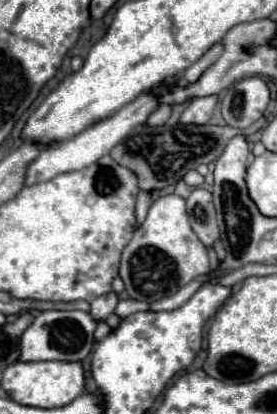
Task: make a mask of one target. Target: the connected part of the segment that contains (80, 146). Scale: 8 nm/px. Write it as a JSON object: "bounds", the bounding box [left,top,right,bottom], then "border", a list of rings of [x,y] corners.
{"bounds":[26,91,160,185],"border":[[[146,91],[142,95],[138,95],[132,103],[128,103],[126,107],[122,107],[120,111],[116,111],[112,117],[92,125],[90,129],[82,131],[80,135],[68,139],[68,141],[62,141],[58,145],[52,145],[48,149],[42,149],[40,155],[26,167],[26,185],[34,185],[34,183],[40,183],[40,181],[50,181],[54,179],[56,175],[62,175],[62,173],[70,173],[70,171],[78,171],[78,169],[84,169],[92,163],[96,163],[102,155],[110,153],[110,149],[120,143],[120,139],[124,139],[124,135],[128,135],[128,131],[132,131],[132,127],[136,125],[142,125],[146,123],[146,119],[160,107],[160,101],[156,97],[154,91]]]}

